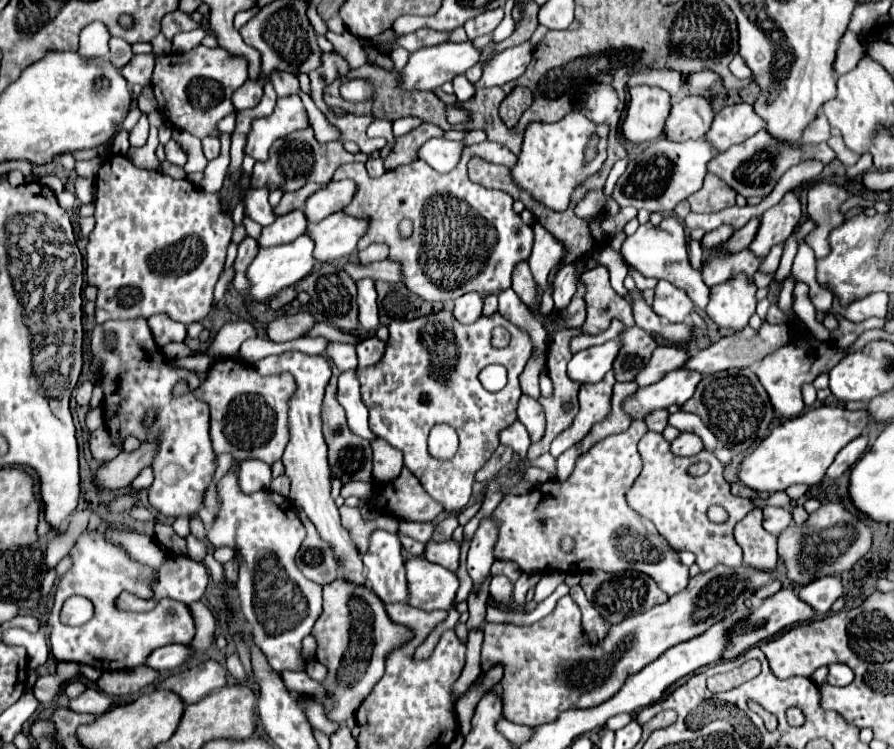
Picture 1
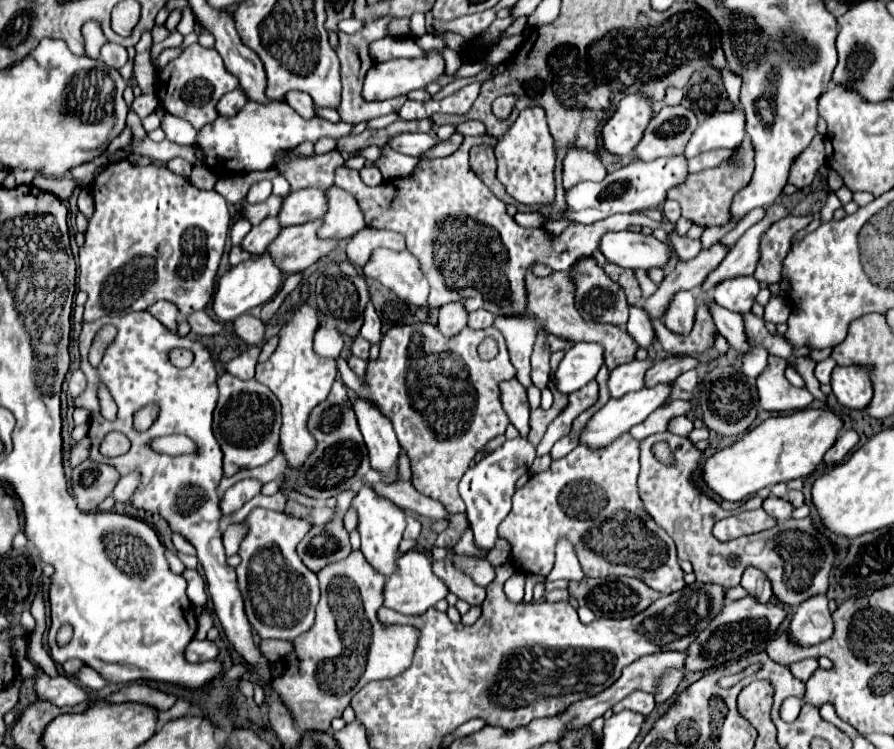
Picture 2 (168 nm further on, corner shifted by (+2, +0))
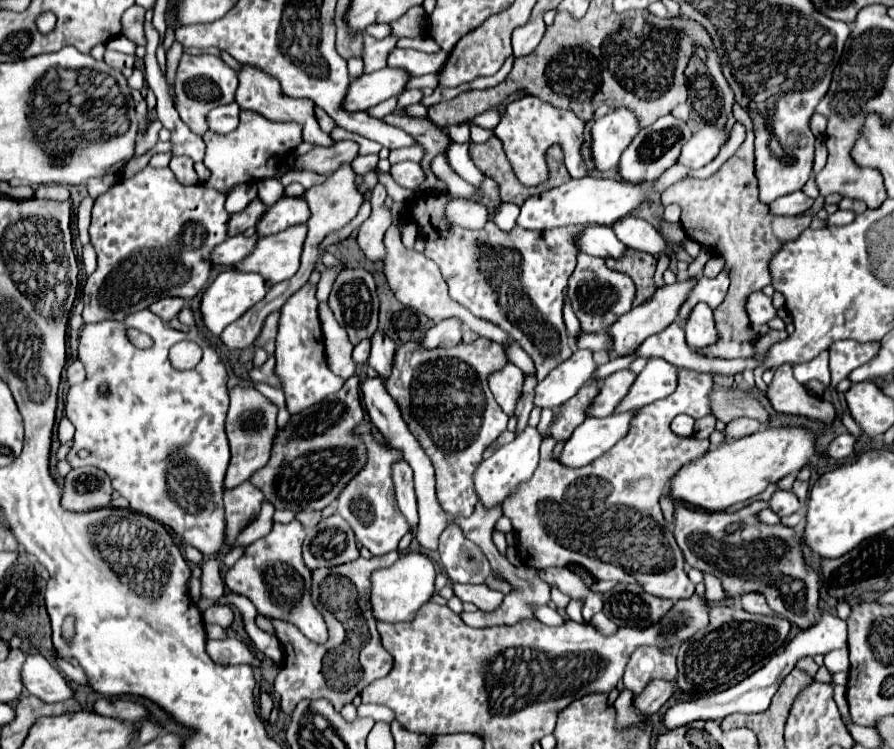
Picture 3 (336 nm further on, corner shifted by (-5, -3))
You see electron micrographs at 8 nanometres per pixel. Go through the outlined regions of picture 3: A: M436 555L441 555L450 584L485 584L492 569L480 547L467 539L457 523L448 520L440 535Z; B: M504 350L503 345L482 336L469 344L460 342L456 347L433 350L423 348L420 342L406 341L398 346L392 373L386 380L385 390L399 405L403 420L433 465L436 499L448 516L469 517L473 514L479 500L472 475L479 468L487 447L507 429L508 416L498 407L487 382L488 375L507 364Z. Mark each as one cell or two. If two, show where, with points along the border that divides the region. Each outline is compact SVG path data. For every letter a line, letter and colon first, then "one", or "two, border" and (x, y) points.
A: one
B: one

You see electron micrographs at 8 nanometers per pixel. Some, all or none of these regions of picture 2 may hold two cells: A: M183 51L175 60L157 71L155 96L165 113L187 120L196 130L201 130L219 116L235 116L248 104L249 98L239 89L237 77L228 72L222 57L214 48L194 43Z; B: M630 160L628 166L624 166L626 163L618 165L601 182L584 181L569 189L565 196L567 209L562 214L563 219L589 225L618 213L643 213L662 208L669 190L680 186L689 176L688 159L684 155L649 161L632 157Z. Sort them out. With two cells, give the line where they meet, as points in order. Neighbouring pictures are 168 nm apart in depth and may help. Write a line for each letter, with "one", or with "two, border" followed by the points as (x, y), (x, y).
A: two, border (238, 88), (236, 87), (228, 91), (217, 102), (216, 111), (219, 115)
B: one

